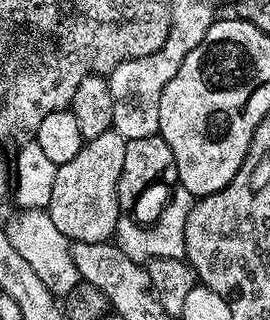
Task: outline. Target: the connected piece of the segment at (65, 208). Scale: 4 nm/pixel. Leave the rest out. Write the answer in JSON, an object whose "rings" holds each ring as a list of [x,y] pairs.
{"rings":[[[112,129],[104,131],[99,133],[99,137],[86,141],[79,149],[79,153],[71,157],[71,161],[57,168],[47,210],[51,221],[59,229],[59,233],[63,233],[73,243],[107,243],[114,238],[117,221],[123,215],[117,196],[117,186],[119,185],[119,172],[123,169],[126,142],[118,131]]]}

